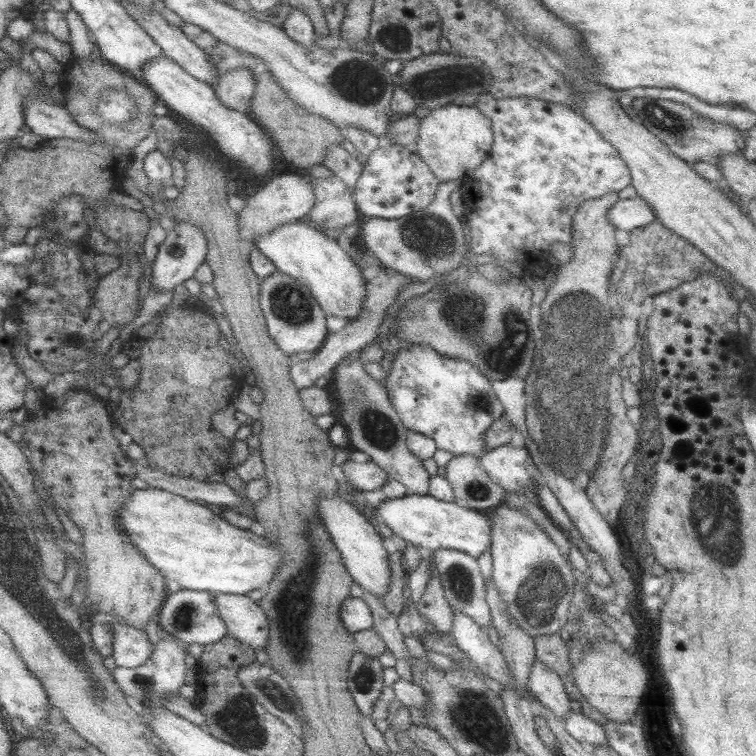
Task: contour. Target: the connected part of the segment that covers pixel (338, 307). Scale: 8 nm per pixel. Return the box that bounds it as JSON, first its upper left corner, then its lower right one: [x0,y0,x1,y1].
[254,219,367,323]

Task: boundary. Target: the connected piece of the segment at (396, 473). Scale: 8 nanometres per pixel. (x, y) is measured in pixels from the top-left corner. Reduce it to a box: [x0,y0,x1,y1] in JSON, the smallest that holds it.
[330,354,430,495]

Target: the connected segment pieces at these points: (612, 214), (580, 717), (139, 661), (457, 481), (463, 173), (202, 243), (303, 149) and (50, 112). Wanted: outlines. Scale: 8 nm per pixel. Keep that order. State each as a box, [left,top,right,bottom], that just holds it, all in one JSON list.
[[604,196,655,231],[562,711,606,747],[110,623,155,668],[445,457,505,510],[411,103,492,183],[150,222,208,293],[249,68,345,169],[22,100,100,143]]

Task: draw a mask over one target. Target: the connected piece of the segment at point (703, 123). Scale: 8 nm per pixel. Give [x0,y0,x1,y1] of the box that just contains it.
[631,96,744,166]

